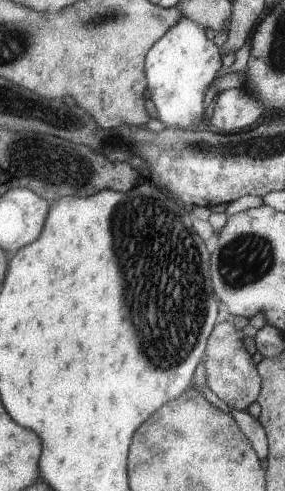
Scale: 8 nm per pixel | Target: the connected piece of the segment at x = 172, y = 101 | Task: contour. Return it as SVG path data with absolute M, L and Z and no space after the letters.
M181 17L155 45L149 49L145 60L151 100L157 107L165 127L184 129L203 118L203 96L221 68L221 53L207 36L205 28L187 17Z

